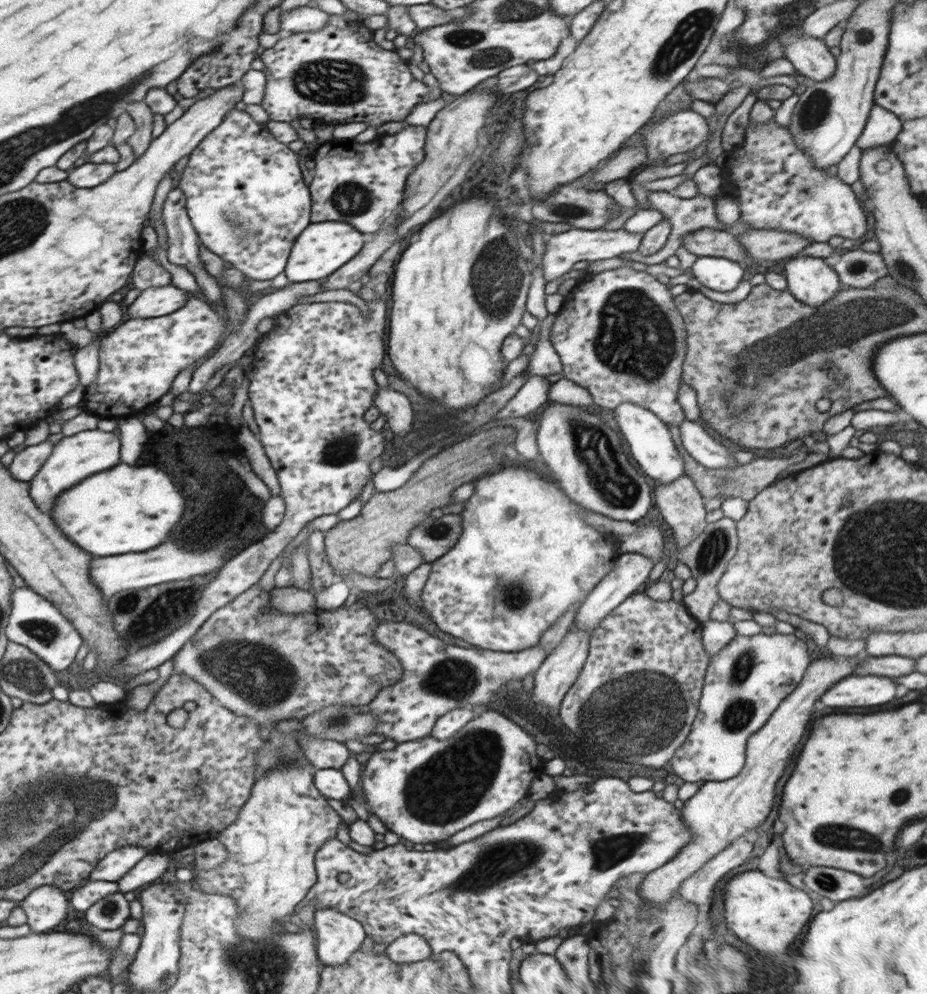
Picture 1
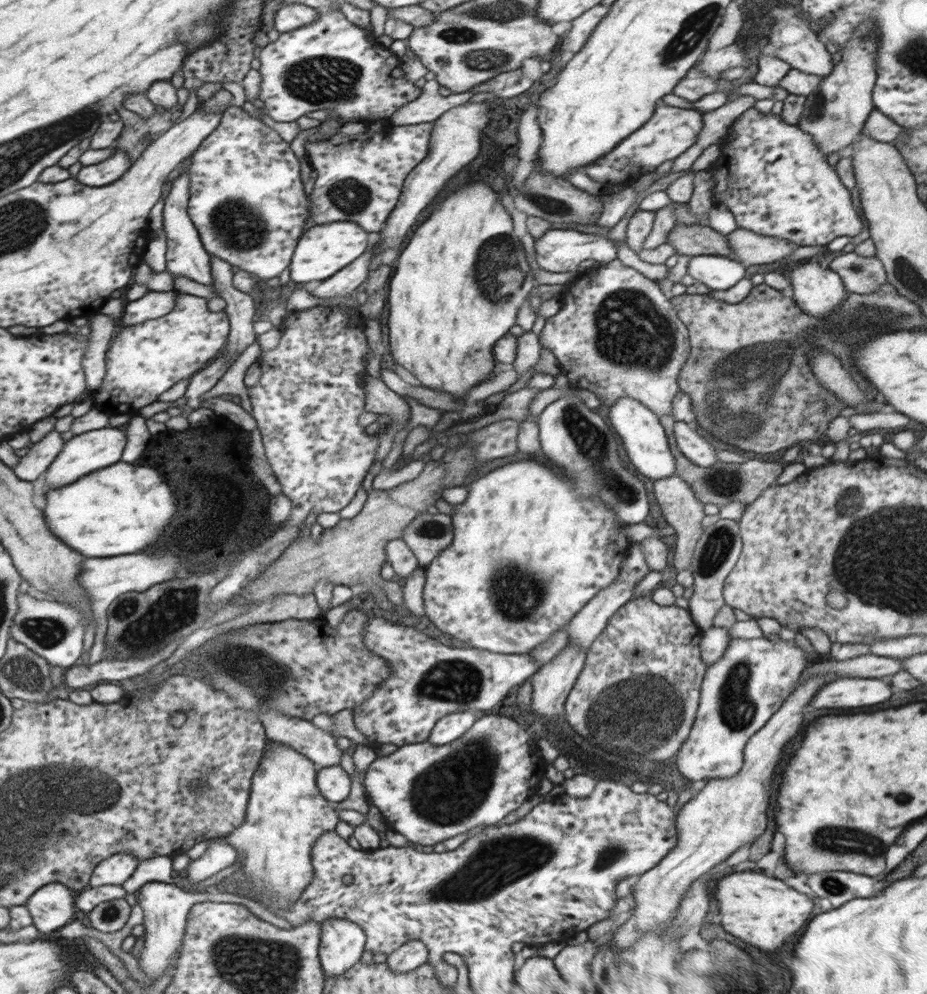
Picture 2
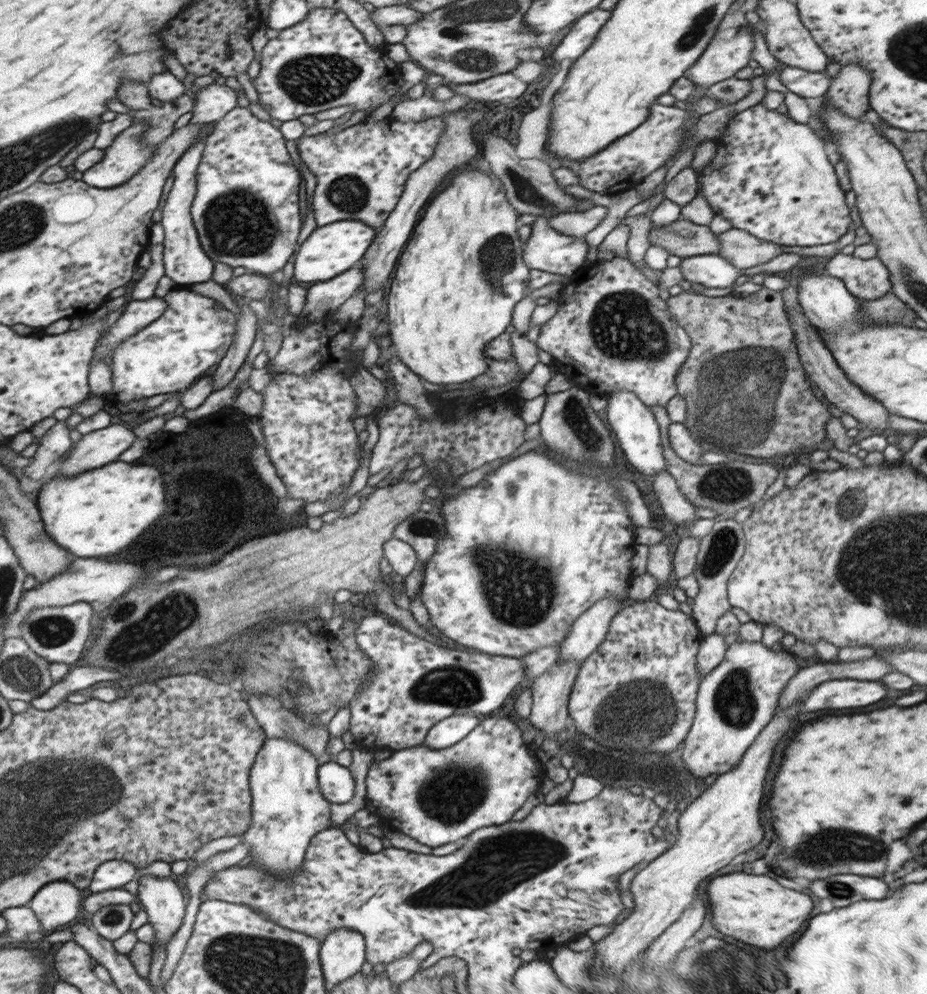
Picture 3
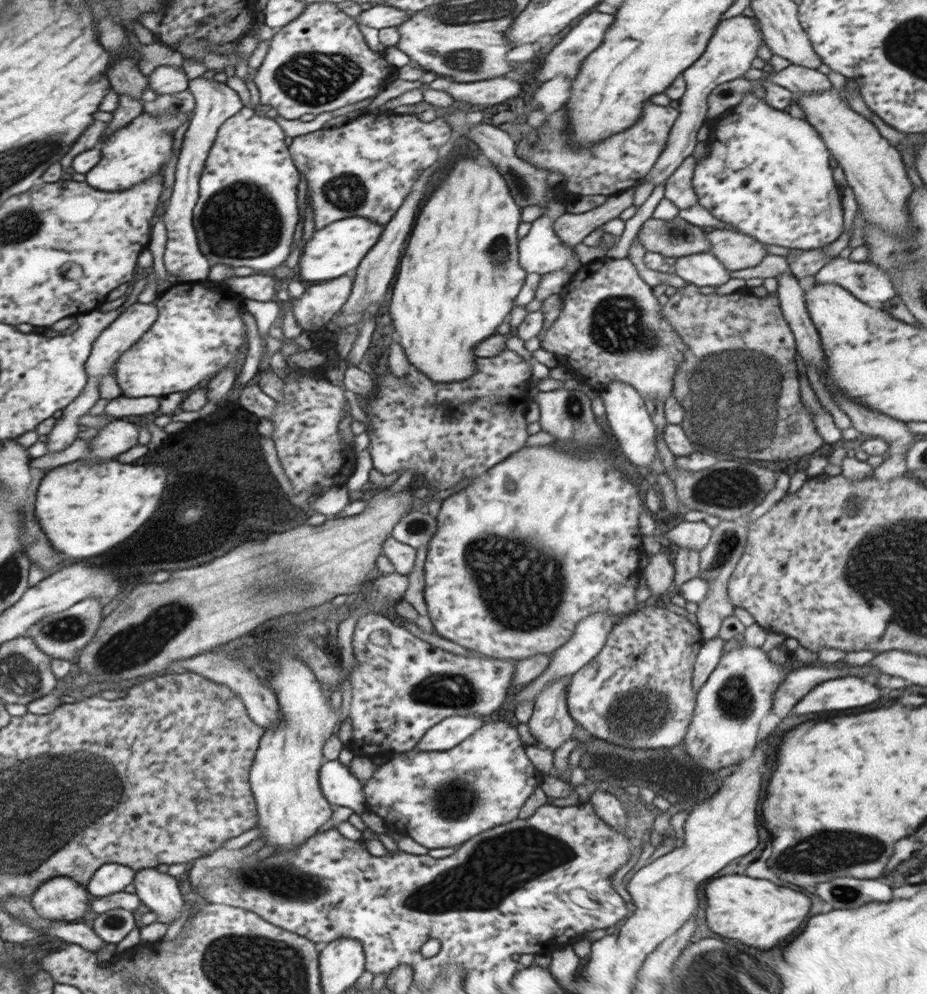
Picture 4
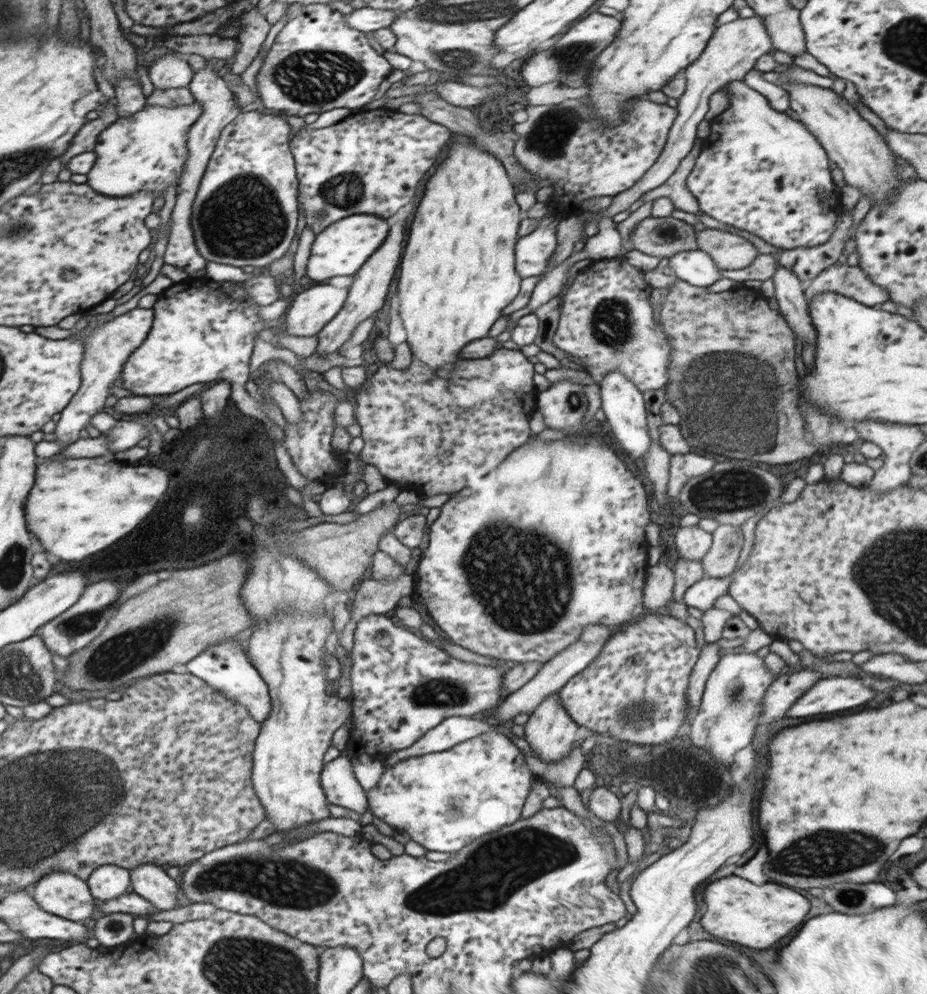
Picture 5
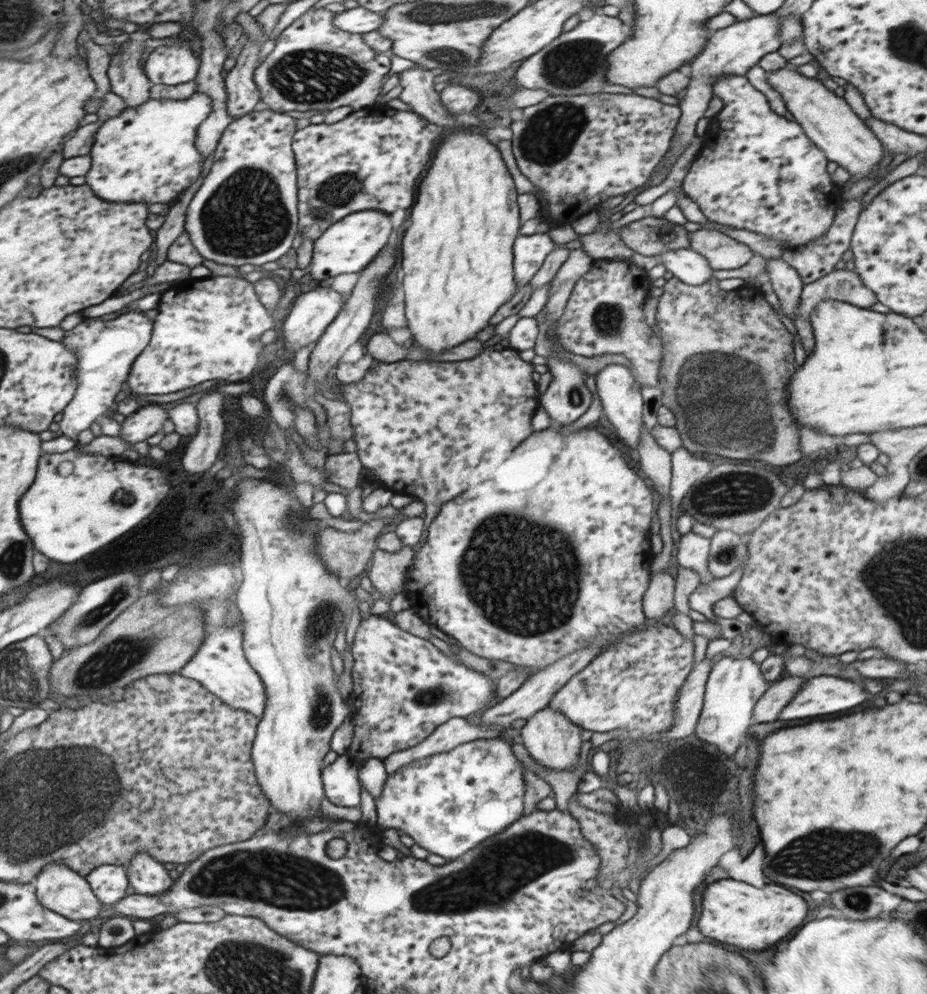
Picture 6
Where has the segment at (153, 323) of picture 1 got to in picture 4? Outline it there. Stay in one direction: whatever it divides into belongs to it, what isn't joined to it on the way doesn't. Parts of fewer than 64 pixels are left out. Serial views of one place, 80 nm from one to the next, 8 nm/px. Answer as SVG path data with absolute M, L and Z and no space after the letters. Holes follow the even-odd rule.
M204 281L204 282L176 282L172 287L170 287L163 295L158 296L157 299L153 302L158 309L157 319L154 321L154 324L141 336L141 339L132 345L128 350L125 350L122 353L122 356L118 358L117 363L115 364L114 375L118 381L119 387L121 388L122 394L128 398L140 398L140 397L162 397L172 392L190 392L194 390L197 386L205 385L212 378L216 376L221 370L224 370L227 367L227 364L231 360L237 358L237 354L241 352L243 346L247 346L246 338L246 324L240 316L242 310L246 310L243 302L242 296L238 296L236 293L230 292L226 286L223 286L221 283L213 283Z

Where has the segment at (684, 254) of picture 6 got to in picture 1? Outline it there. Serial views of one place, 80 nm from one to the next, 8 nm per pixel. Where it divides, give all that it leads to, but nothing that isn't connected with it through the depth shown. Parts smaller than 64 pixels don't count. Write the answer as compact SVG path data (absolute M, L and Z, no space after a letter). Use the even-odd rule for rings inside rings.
M701 256L693 263L691 274L706 288L730 292L742 282L744 269L742 264L724 257Z

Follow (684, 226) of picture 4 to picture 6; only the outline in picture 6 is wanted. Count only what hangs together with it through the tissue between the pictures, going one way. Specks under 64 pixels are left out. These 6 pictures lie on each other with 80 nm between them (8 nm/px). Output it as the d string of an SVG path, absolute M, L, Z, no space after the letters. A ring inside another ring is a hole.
M646 215L618 231L622 242L635 253L658 256L665 250L689 248L689 232L683 225L663 217Z

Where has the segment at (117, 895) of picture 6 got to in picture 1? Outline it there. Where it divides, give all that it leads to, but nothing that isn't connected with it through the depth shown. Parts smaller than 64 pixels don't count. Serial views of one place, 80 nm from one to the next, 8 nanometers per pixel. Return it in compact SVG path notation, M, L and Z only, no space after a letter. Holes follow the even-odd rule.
M122 846L110 851L104 858L101 858L93 868L89 878L94 881L118 882L147 854L149 852L143 846Z

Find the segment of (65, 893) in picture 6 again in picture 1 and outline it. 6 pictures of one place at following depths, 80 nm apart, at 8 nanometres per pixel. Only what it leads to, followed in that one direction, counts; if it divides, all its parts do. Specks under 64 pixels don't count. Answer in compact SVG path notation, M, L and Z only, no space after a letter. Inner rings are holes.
M44 885L24 898L21 908L26 913L26 924L34 932L50 932L66 919L68 898L54 885Z

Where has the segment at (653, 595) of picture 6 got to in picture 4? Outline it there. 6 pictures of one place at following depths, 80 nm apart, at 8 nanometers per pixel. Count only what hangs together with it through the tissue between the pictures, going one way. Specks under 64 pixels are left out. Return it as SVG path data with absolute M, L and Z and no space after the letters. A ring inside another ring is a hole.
M662 549L651 558L648 566L642 571L642 575L646 578L646 584L649 586L651 594L655 594L654 600L662 599L662 595L668 592L675 577L672 558L667 551Z

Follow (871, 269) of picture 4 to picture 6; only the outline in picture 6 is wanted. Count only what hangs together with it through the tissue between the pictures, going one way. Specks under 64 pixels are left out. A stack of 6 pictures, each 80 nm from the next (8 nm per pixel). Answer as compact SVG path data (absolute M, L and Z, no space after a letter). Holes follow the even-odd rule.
M848 269L833 270L830 274L823 276L820 280L806 284L802 288L799 300L799 307L794 320L790 320L793 330L802 340L803 347L805 348L807 356L814 348L814 335L811 325L811 314L814 308L823 300L839 300L840 302L849 302L854 306L868 309L872 304L876 304L877 298L869 288L866 288L859 278L855 269L848 271Z

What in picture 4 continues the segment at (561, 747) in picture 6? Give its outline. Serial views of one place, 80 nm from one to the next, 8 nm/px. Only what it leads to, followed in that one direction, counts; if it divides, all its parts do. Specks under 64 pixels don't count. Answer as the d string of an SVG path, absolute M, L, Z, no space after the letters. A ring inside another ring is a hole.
M571 676L551 682L534 700L533 713L527 722L530 734L539 742L539 746L552 752L558 750L572 738L577 722L570 716L567 707L567 686Z

